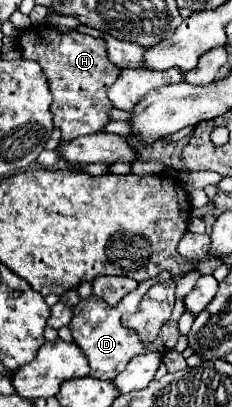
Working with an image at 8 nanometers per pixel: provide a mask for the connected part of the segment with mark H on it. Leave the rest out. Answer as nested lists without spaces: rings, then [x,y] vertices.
[[[37,24],[21,30],[17,46],[23,58],[35,60],[43,68],[53,94],[51,114],[55,128],[61,130],[61,142],[95,134],[95,130],[103,130],[109,124],[113,104],[107,98],[107,90],[119,78],[121,70],[109,62],[107,48],[101,38],[93,38],[77,30],[59,32],[49,24]]]

